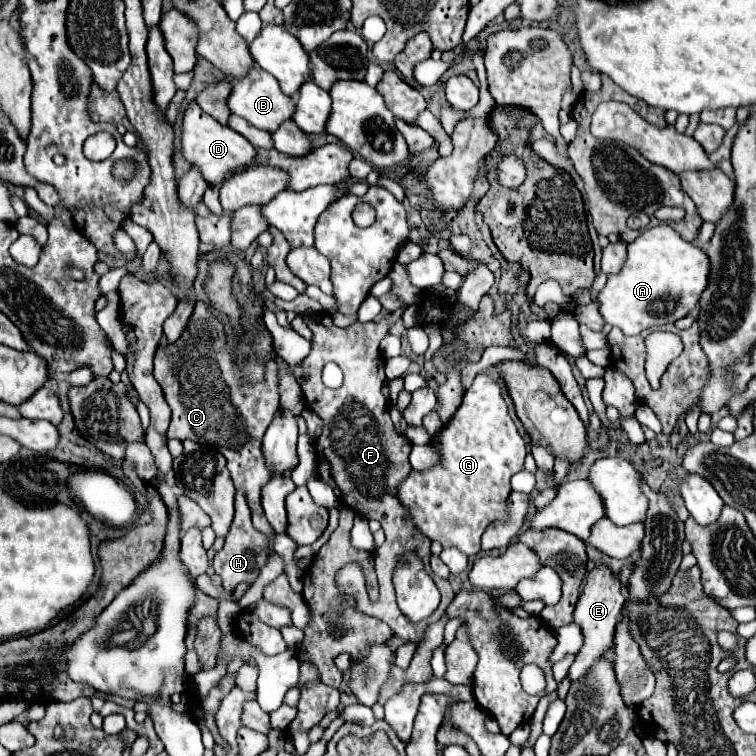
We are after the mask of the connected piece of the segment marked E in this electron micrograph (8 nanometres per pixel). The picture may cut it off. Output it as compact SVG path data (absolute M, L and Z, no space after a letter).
M596 566L588 574L586 586L584 586L584 590L578 598L576 610L574 610L572 622L580 624L580 630L584 630L584 644L568 670L570 680L584 678L590 672L590 668L608 654L608 650L612 648L612 642L614 642L614 630L616 630L616 624L620 622L620 610L622 610L624 602L626 602L626 594L622 590L622 584L610 574L610 570L606 566Z

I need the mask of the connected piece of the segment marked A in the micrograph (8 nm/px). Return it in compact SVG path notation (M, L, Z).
M668 224L644 230L628 244L628 256L620 272L610 274L598 294L600 314L606 324L620 328L626 336L664 326L684 318L708 284L708 256L704 250L682 240Z

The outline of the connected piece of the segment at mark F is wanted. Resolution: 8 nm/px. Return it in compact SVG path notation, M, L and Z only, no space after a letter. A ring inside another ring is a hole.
M398 310L394 314L388 314L380 322L358 322L347 328L340 328L332 324L330 314L310 314L304 316L306 324L312 332L312 352L298 364L288 366L284 360L278 360L278 366L286 366L294 378L300 382L300 388L304 392L306 406L316 412L322 422L322 434L314 440L316 456L318 456L318 476L324 480L324 474L328 476L334 494L338 500L352 508L356 514L362 514L364 518L374 518L382 524L382 530L386 534L386 542L376 548L376 572L378 572L378 584L380 584L380 598L372 602L366 592L354 592L350 584L340 588L346 594L352 594L358 602L358 610L366 612L368 616L376 616L384 620L388 626L396 626L394 636L402 638L404 644L414 642L416 646L424 640L424 621L419 624L408 622L408 618L400 612L394 596L394 584L392 576L400 560L414 552L424 565L425 571L435 581L441 594L438 608L429 617L429 625L438 621L445 613L446 608L454 598L454 591L448 580L434 575L431 570L430 540L418 532L418 528L412 524L412 518L408 518L408 510L404 510L404 504L396 498L396 488L400 486L400 480L408 476L410 462L408 454L412 444L400 436L394 430L390 412L388 412L388 400L382 394L382 388L386 384L384 374L384 358L380 356L380 340L388 334L390 326L402 316L404 310ZM326 362L336 362L344 372L344 384L338 390L330 390L322 384L322 368Z

